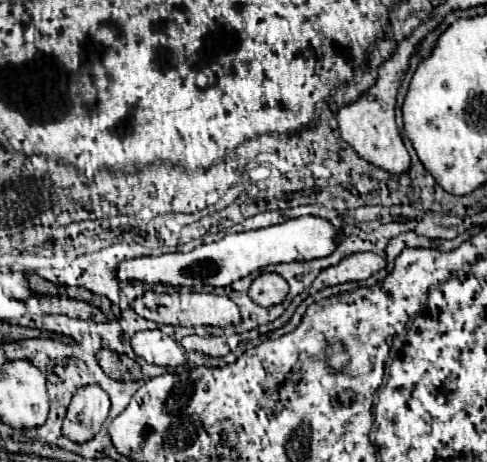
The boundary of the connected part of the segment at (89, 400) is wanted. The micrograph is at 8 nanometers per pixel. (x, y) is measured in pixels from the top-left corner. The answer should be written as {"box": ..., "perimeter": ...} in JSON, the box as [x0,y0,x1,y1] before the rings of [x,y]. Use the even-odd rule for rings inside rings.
{"box":[62,386,110,444],"perimeter":[[[100,386],[80,388],[68,406],[68,414],[62,424],[62,434],[78,444],[92,440],[100,432],[108,410],[110,398]]]}

